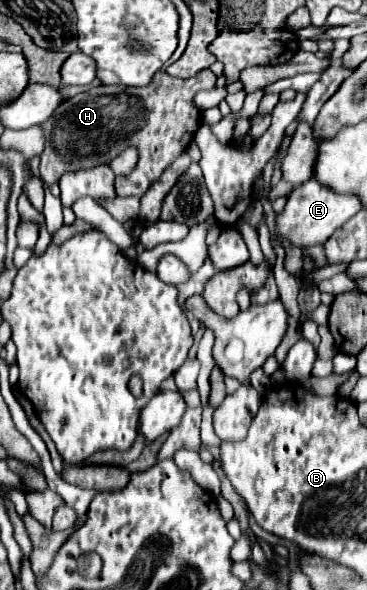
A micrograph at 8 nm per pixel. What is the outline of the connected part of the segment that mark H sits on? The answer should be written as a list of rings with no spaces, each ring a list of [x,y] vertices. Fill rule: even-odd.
[[[205,68],[193,78],[173,78],[165,70],[159,70],[153,76],[153,82],[143,88],[131,88],[131,86],[97,86],[87,92],[81,92],[57,106],[57,110],[41,124],[45,132],[45,150],[41,154],[39,172],[41,180],[51,186],[59,180],[63,172],[69,168],[95,168],[99,164],[109,164],[119,152],[133,146],[139,150],[139,162],[135,170],[127,176],[119,176],[117,180],[117,194],[119,196],[137,196],[141,198],[145,190],[163,174],[163,170],[185,152],[185,148],[195,138],[195,132],[201,126],[201,110],[195,106],[193,98],[201,90],[213,90],[217,82],[217,76]]]

